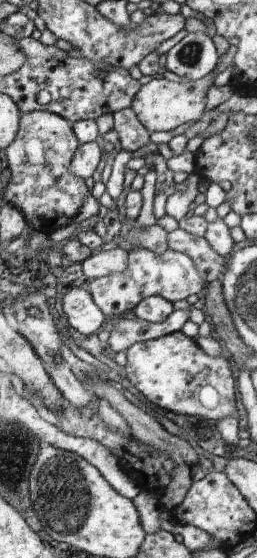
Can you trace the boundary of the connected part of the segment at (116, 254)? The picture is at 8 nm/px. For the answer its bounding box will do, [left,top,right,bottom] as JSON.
[82,246,129,279]

